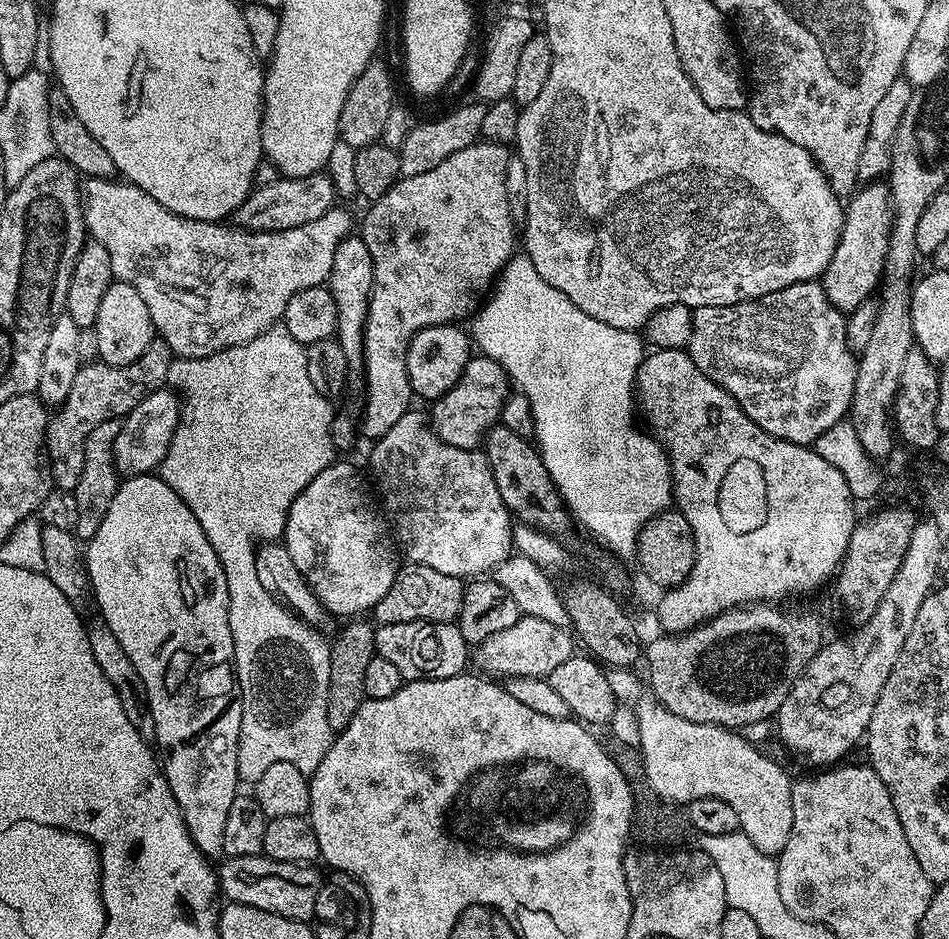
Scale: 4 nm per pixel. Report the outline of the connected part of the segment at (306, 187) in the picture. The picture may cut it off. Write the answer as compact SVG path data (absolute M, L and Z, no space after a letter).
M317 170L314 174L294 178L285 176L270 182L270 186L253 187L252 192L238 206L234 213L234 220L239 227L250 232L281 232L294 230L294 226L306 226L310 222L318 222L322 214L326 214L337 203L336 188L323 171Z

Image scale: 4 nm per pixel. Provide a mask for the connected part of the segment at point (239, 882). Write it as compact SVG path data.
M259 855L259 856L229 856L223 861L224 865L219 865L218 868L218 879L220 882L220 891L222 893L223 899L225 901L231 902L233 904L245 904L246 906L254 906L258 910L266 910L270 914L278 914L282 918L290 918L291 920L303 920L305 922L311 921L317 915L316 901L320 898L320 889L322 887L322 879L320 880L319 867L313 866L311 864L295 864L294 862L278 862L277 860L270 859L269 856Z

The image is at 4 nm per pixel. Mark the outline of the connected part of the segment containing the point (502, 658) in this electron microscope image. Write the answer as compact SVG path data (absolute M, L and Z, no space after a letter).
M521 615L520 620L514 622L514 626L498 630L498 634L490 634L490 638L478 645L474 652L474 664L488 678L546 678L557 666L562 666L566 658L574 654L572 640L574 644L574 636L569 629L559 629L541 618Z

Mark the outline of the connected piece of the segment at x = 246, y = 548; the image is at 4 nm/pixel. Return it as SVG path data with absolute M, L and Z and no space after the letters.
M277 326L266 330L262 334L258 334L258 338L254 338L245 344L239 344L233 348L227 348L221 352L215 352L209 356L202 358L190 358L185 360L183 358L173 359L170 366L170 374L168 375L168 384L182 397L182 407L180 410L180 424L176 427L174 438L170 442L170 450L166 450L166 458L161 462L158 469L160 479L166 482L166 486L170 486L170 490L174 490L174 494L178 494L178 498L182 498L182 502L186 502L186 506L190 506L190 514L194 514L194 518L198 518L198 522L202 526L202 534L206 534L206 538L210 542L210 546L214 546L214 554L218 554L218 562L222 562L224 573L226 574L226 586L228 587L228 621L230 622L230 634L234 638L234 667L236 670L236 680L240 684L240 701L242 702L242 726L240 727L240 737L238 738L238 754L236 755L236 769L240 775L241 781L254 782L258 778L262 778L262 770L266 770L266 766L274 766L274 762L290 762L294 766L298 766L298 770L302 770L306 774L311 774L314 770L318 770L318 762L322 762L322 758L326 758L326 750L330 750L334 739L334 733L330 722L326 722L326 698L328 697L328 687L330 686L330 654L332 649L329 641L324 641L319 636L317 629L311 624L304 623L299 616L293 614L281 601L276 600L274 597L265 590L264 587L258 582L258 570L256 569L256 549L261 542L276 542L283 537L284 527L288 521L288 511L292 504L298 498L298 494L302 494L302 490L306 490L306 486L310 482L314 482L314 478L318 478L318 474L322 474L322 470L326 470L326 466L330 466L337 459L337 449L332 446L332 417L334 415L334 408L331 408L329 397L318 394L318 390L314 390L313 384L310 383L310 374L306 374L306 354L304 353L305 345L299 344L297 340L292 337L290 330L286 330L283 326Z

